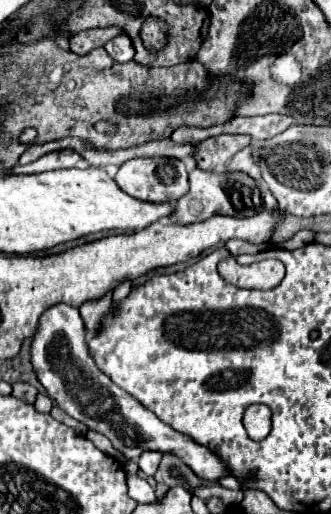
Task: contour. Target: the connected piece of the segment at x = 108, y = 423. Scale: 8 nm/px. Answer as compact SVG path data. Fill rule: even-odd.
M56 305L40 315L36 335L30 343L30 361L50 399L70 417L84 423L88 429L106 435L112 445L128 459L136 461L144 451L160 451L180 457L200 479L216 483L232 475L228 463L208 447L192 441L188 435L168 427L152 411L140 405L132 395L114 385L94 363L86 345L86 327L76 307Z

